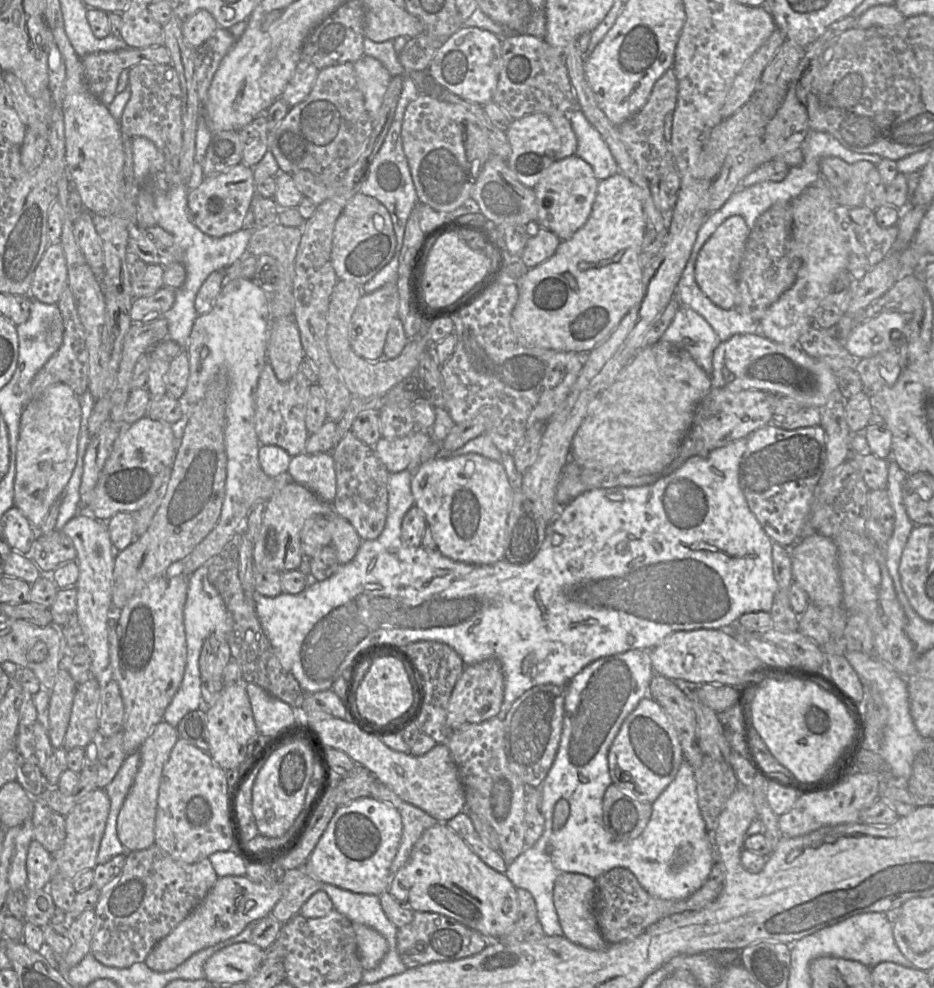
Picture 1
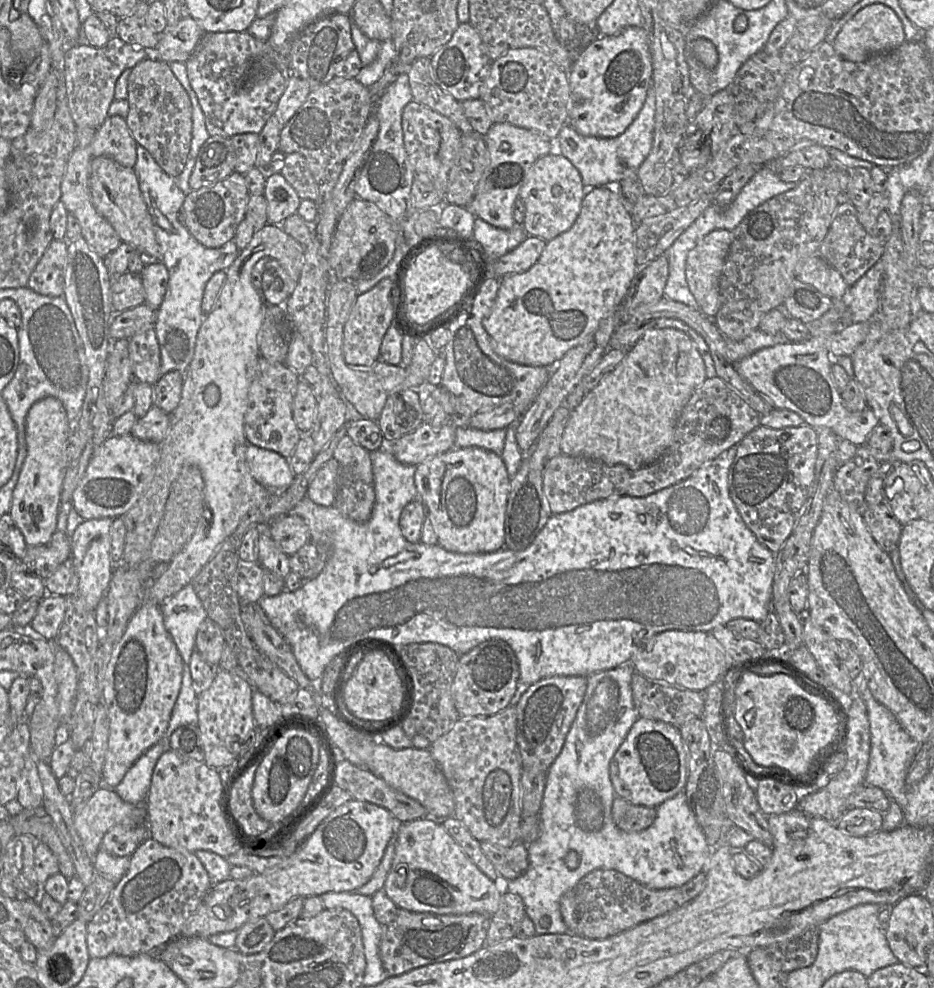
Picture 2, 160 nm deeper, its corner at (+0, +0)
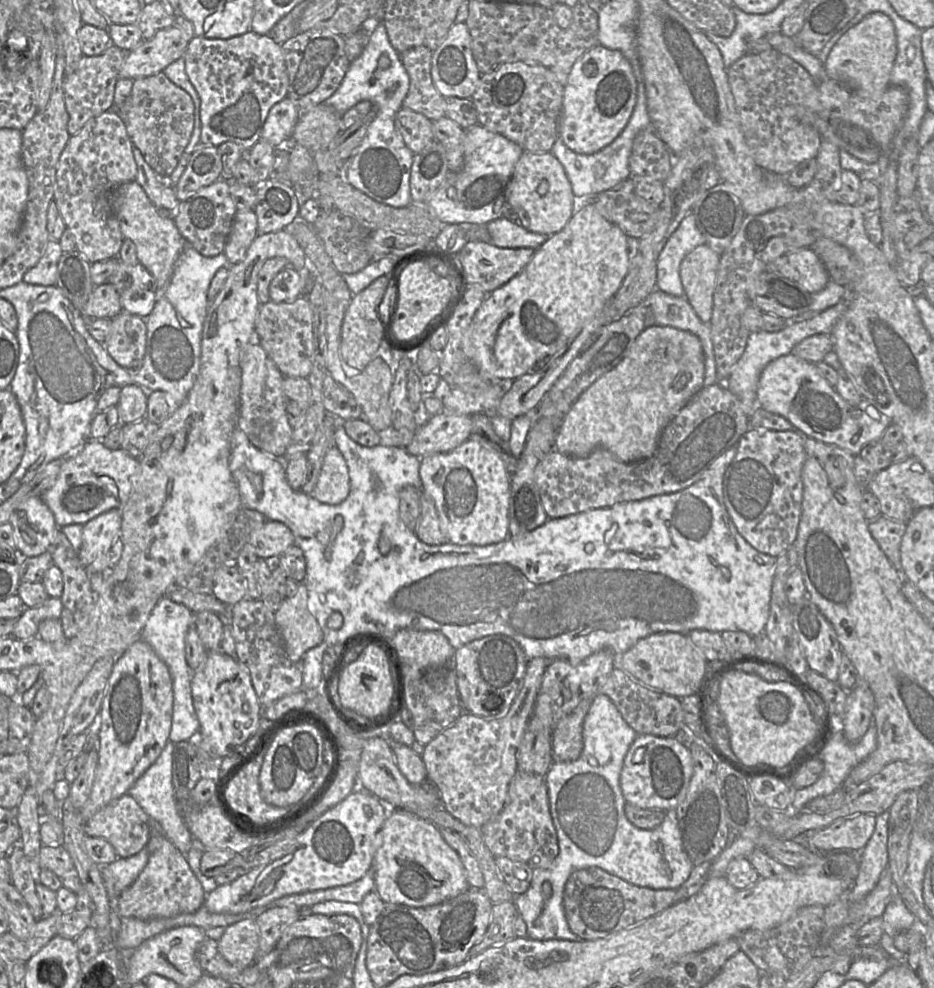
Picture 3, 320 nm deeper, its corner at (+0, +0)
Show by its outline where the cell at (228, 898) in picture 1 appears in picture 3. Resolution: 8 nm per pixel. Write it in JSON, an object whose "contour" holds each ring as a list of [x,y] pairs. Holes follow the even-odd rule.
{"contour":[[[365,789],[354,790],[300,833],[288,854],[271,863],[246,871],[231,883],[217,886],[214,891],[206,894],[203,906],[211,913],[238,915],[265,907],[287,895],[345,886],[359,880],[372,866],[376,851],[382,844],[382,826],[389,809],[384,802]]]}

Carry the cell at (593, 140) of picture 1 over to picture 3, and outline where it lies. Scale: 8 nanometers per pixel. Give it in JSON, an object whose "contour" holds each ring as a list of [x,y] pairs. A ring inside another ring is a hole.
{"contour":[[[637,83],[637,98],[631,117],[622,132],[609,145],[600,151],[584,155],[577,154],[567,148],[561,139],[557,138],[551,153],[562,164],[566,175],[571,183],[574,196],[585,196],[589,194],[600,194],[604,191],[614,189],[621,182],[631,177],[629,169],[629,157],[632,150],[633,140],[636,135],[645,128],[650,127],[650,119],[647,111],[647,101],[643,83]]]}

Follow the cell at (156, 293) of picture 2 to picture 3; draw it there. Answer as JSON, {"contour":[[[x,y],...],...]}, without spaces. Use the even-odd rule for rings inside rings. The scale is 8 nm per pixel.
{"contour":[[[118,260],[114,273],[108,278],[120,295],[123,311],[146,319],[154,309],[159,298],[159,288],[153,275],[140,263],[128,265]]]}

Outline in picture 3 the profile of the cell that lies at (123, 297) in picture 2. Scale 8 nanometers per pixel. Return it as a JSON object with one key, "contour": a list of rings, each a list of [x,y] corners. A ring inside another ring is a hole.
{"contour":[[[106,282],[94,288],[82,314],[87,319],[112,319],[122,311],[119,293],[113,284]]]}

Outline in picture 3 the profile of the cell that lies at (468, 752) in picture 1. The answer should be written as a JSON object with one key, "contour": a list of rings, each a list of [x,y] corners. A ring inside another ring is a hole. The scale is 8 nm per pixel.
{"contour":[[[542,657],[528,661],[522,686],[505,715],[484,719],[463,712],[451,726],[425,745],[421,758],[427,781],[439,792],[444,809],[463,824],[480,829],[502,811],[509,784],[518,769],[518,749],[550,661]]]}

